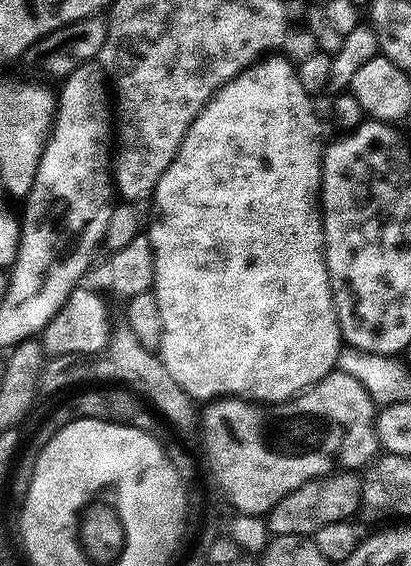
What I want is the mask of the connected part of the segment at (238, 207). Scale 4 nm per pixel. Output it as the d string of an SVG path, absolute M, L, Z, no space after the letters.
M277 52L258 58L252 66L239 71L230 82L213 93L213 99L199 112L191 128L187 128L177 154L171 164L167 164L167 170L159 176L159 184L153 190L151 202L157 205L157 214L161 218L155 219L150 226L148 223L147 237L155 260L151 293L157 297L159 320L163 320L159 357L167 372L171 372L175 384L179 384L190 399L231 397L258 404L288 402L321 382L338 365L343 339L325 263L325 233L321 227L321 122L309 98L312 98L310 91L303 88L297 67L288 58Z

